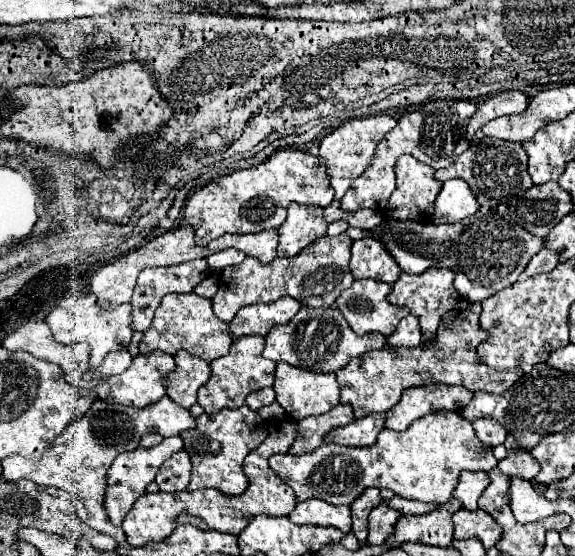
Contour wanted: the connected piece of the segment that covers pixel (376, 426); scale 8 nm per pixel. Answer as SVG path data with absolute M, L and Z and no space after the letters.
M371 414L355 420L353 424L331 430L325 436L325 442L341 444L341 446L371 446L377 442L377 434L385 428L385 414Z

